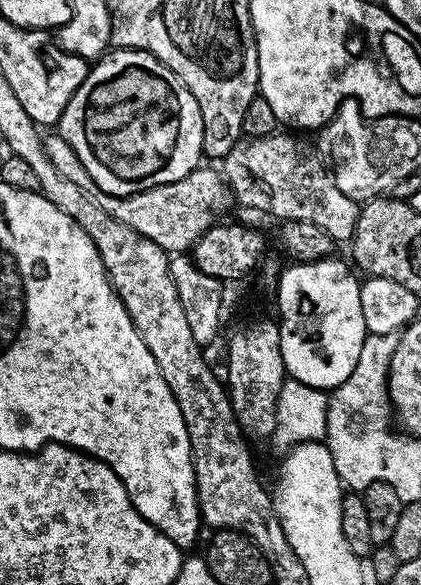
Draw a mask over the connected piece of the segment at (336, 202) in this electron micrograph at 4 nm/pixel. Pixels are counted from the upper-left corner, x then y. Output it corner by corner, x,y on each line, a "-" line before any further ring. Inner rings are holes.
282,135
261,136
255,140
243,138
221,161
221,174
230,185
235,201
258,212
271,212
282,222
303,220
320,226
337,242
353,240
359,201
348,198
348,194
336,186
323,157
311,145
310,149
304,141

